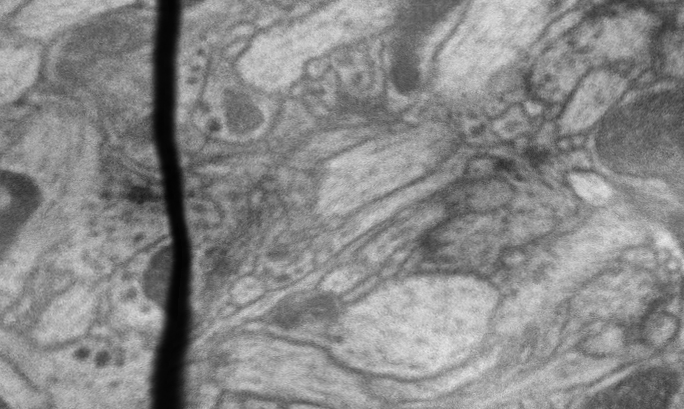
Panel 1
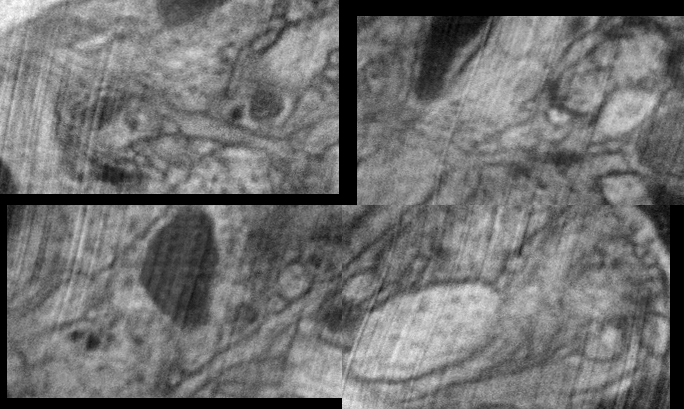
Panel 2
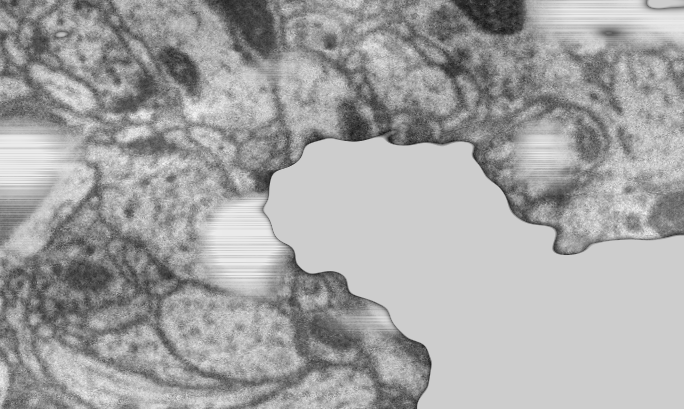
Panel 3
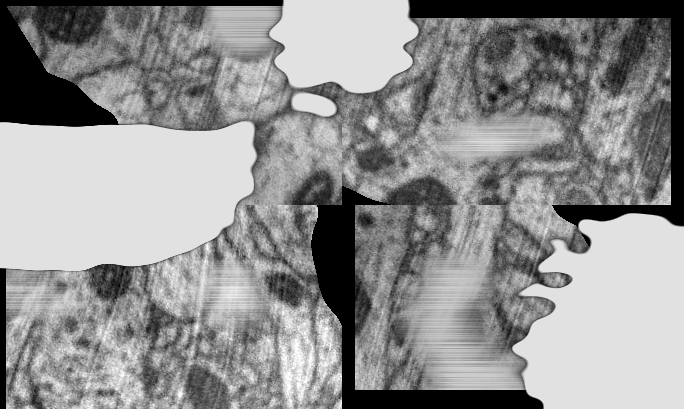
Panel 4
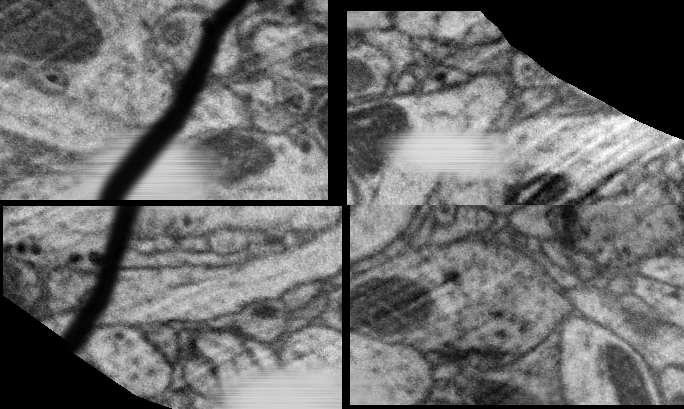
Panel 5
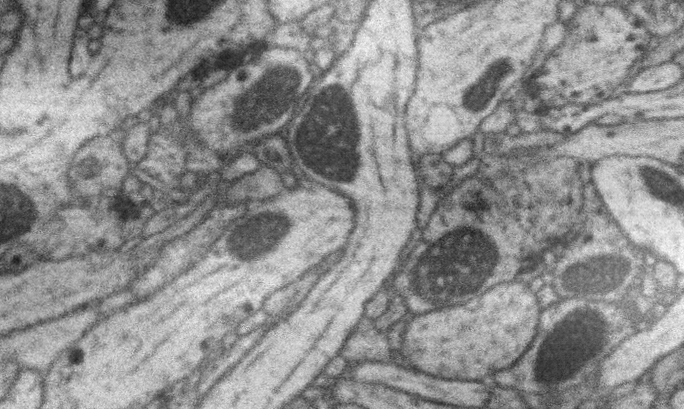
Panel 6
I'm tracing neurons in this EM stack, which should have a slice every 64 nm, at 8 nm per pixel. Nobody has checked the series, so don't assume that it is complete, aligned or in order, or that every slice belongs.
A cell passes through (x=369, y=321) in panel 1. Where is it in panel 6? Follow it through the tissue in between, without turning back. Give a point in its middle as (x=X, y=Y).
(x=493, y=333)

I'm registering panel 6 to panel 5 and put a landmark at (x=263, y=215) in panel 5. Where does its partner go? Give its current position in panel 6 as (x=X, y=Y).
(x=298, y=262)

